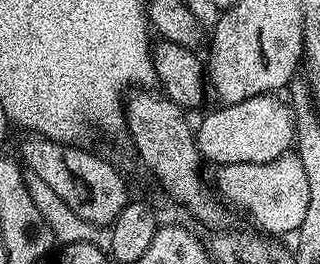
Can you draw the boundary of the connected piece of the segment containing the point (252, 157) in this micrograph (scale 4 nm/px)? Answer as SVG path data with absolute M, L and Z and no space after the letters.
M276 94L246 98L237 104L216 106L209 116L195 125L196 148L205 161L213 160L213 165L233 164L234 162L274 162L274 158L285 155L293 147L296 139L296 122L291 107L280 101Z

